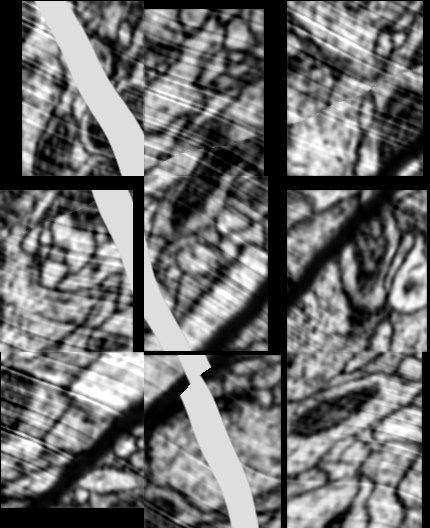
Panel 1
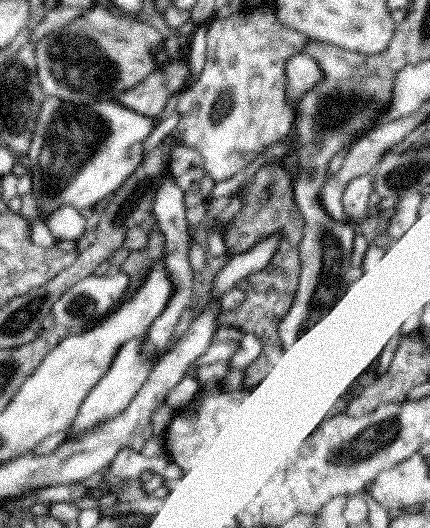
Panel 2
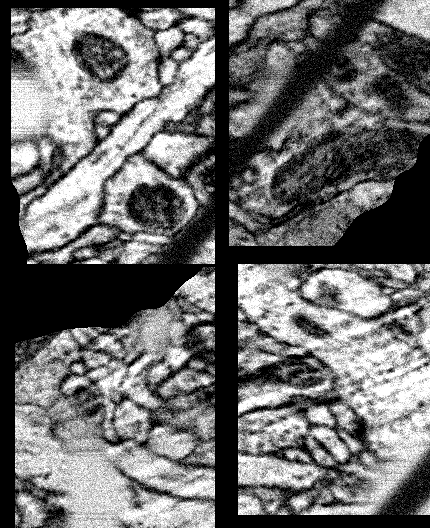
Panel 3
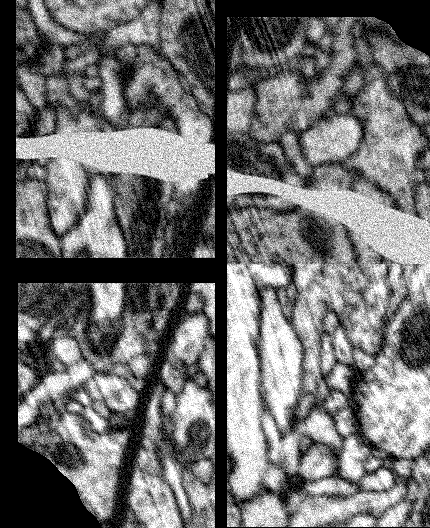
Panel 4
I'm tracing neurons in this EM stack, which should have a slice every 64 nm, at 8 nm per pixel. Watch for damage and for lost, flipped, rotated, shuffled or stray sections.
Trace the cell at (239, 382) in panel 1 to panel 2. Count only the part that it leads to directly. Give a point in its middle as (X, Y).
(210, 375)

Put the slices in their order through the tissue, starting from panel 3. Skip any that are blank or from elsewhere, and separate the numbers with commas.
3, 2, 1, 4

